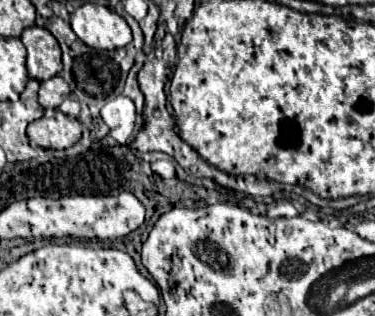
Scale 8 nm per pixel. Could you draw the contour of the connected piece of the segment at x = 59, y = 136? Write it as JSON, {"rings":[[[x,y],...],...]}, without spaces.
{"rings":[[[53,110],[27,126],[27,136],[29,136],[31,144],[35,142],[41,148],[65,150],[65,148],[73,146],[81,135],[81,122],[59,110]]]}

